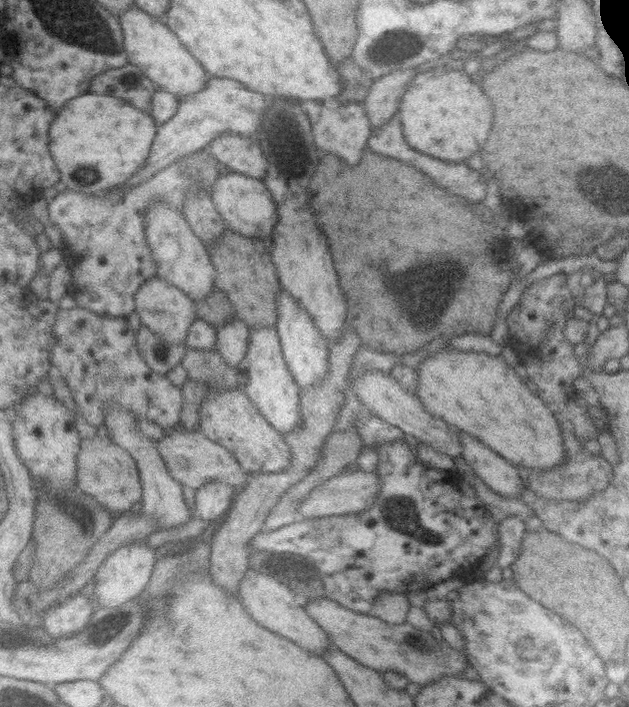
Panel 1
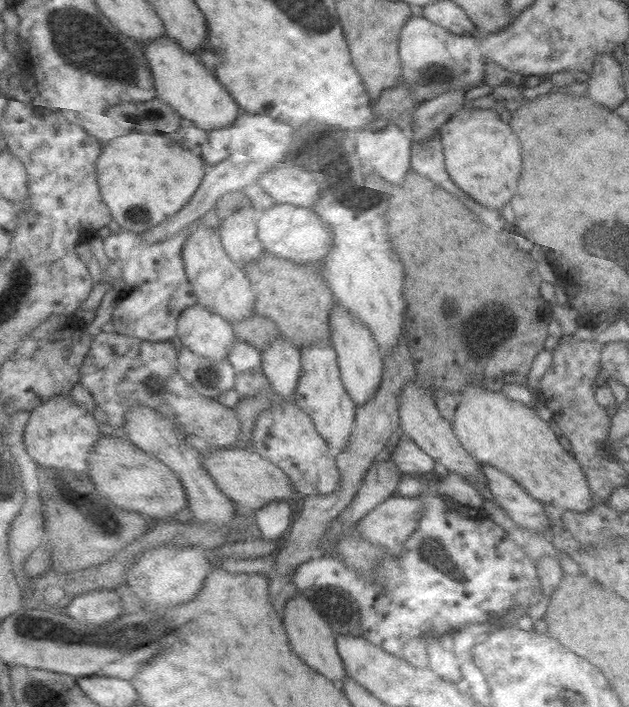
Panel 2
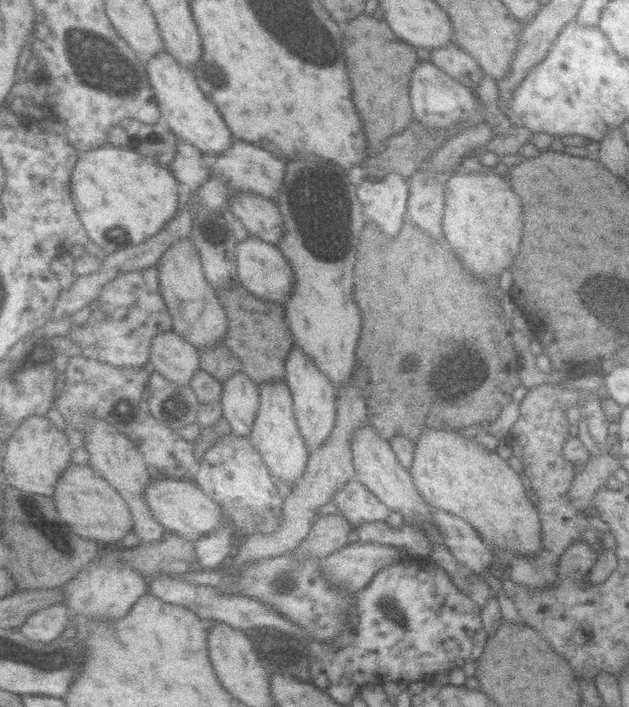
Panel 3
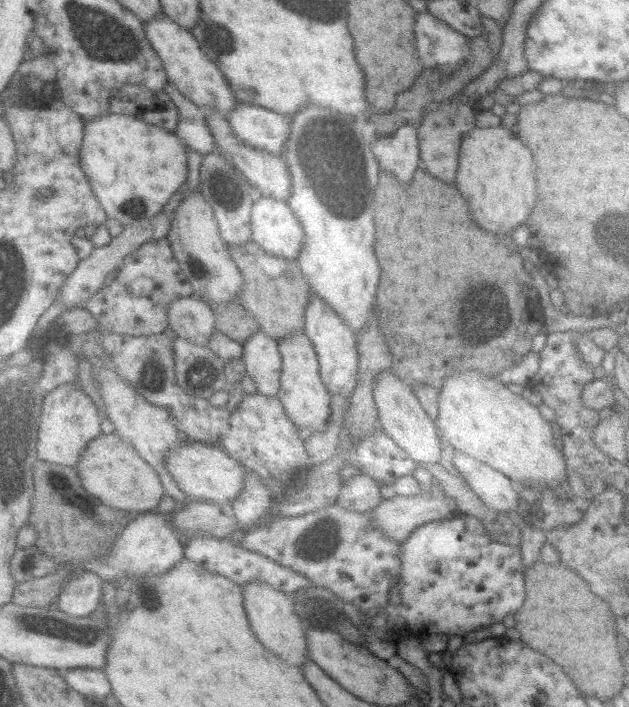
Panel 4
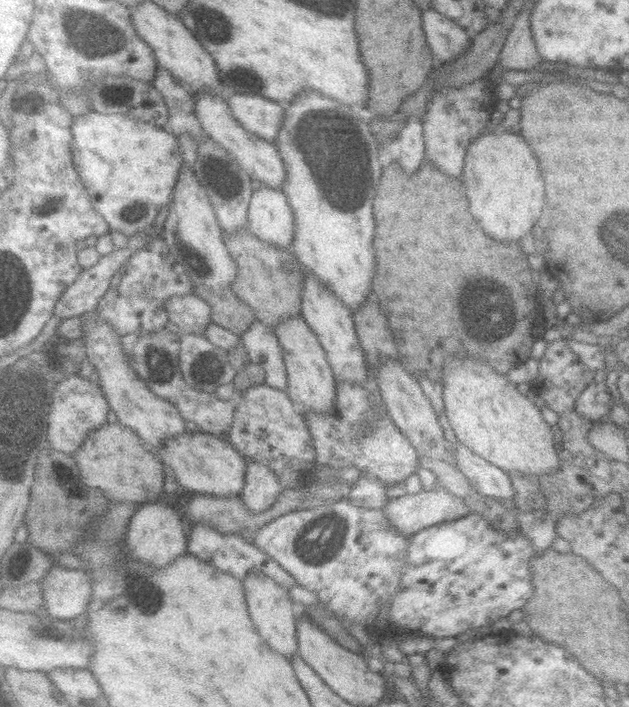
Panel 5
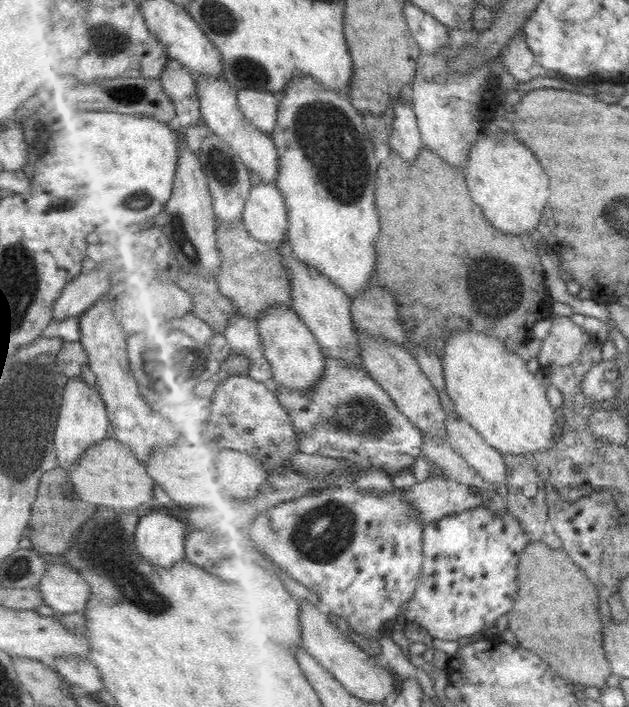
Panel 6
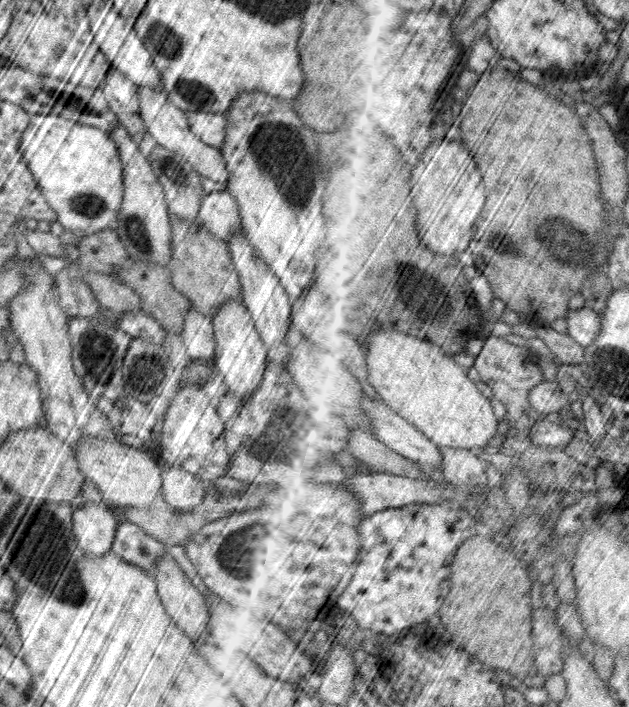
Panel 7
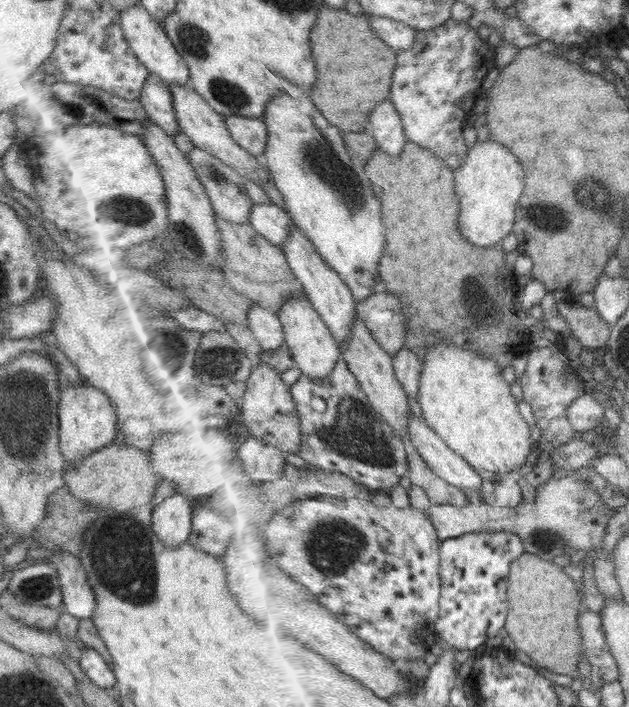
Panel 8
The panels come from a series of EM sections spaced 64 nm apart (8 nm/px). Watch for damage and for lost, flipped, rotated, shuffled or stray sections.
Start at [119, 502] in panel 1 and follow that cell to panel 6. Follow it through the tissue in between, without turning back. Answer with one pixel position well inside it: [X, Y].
[108, 474]

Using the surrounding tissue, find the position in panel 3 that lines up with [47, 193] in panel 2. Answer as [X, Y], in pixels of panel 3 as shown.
[23, 205]

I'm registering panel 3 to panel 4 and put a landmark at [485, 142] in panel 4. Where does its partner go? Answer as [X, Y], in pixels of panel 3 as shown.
[472, 192]

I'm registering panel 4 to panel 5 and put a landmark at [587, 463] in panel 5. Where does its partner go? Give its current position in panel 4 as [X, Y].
[585, 462]

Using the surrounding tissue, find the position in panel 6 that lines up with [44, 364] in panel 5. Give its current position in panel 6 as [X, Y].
[51, 374]

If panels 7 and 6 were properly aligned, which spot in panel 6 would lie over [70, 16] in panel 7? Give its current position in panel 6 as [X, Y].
[118, 7]

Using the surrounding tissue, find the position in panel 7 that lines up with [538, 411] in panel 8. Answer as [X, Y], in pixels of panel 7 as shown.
[497, 391]

